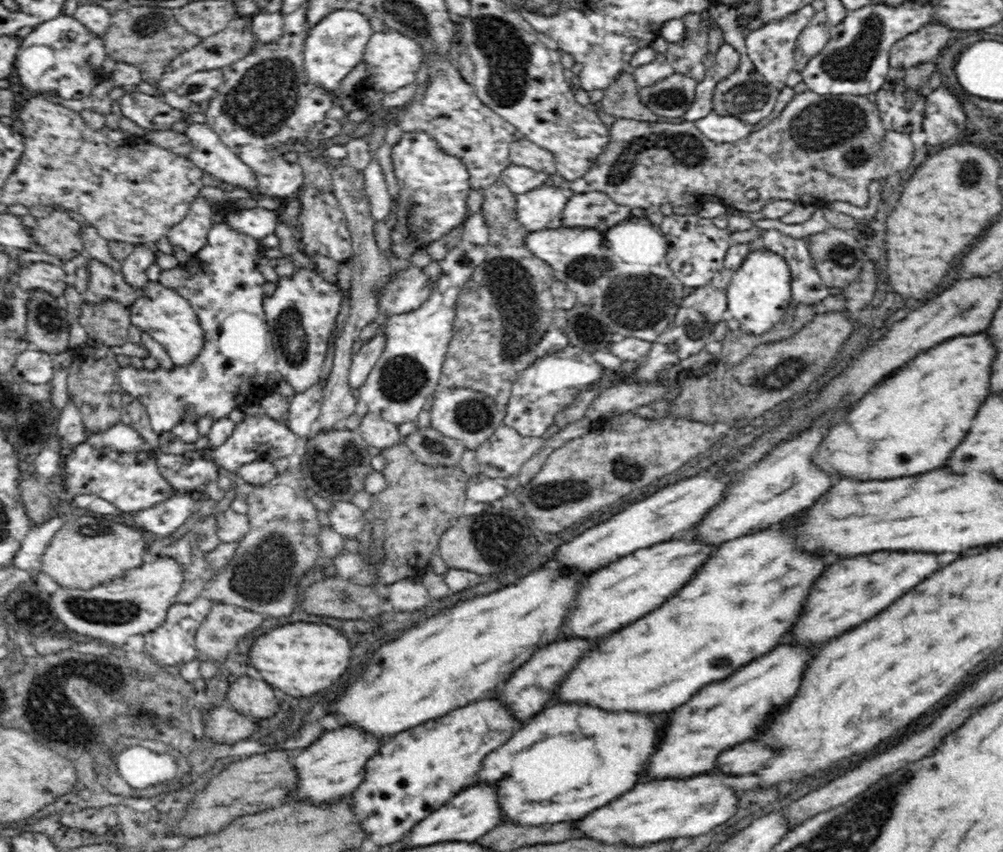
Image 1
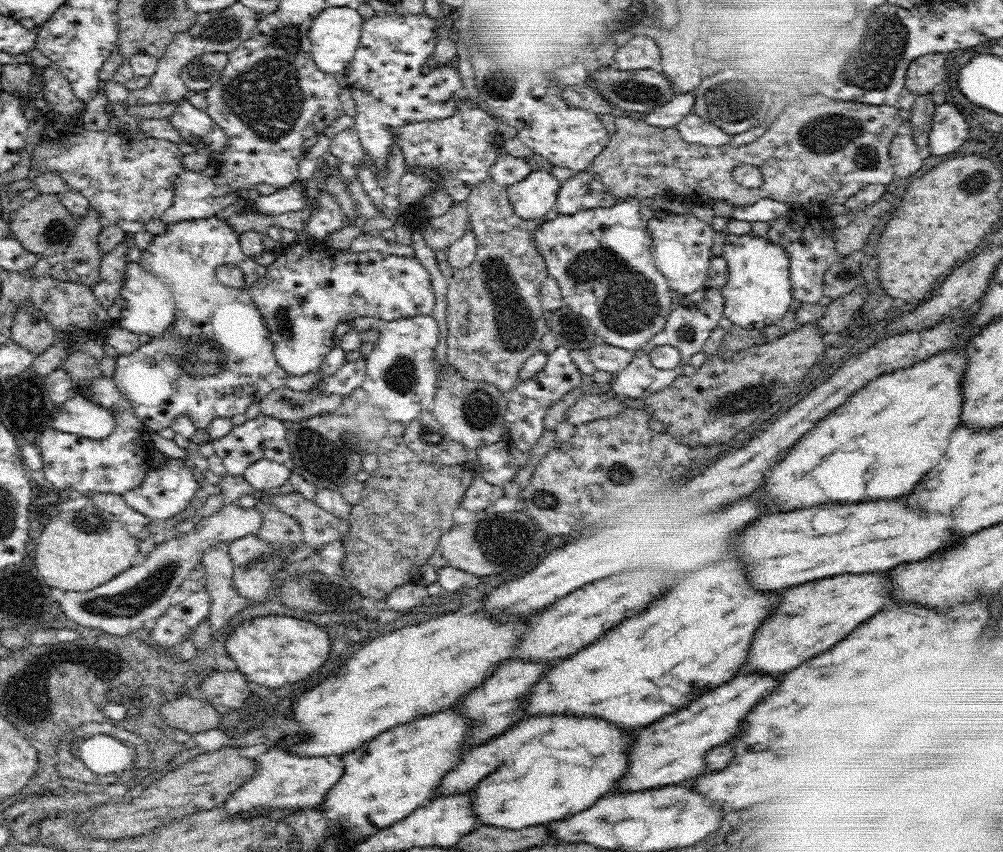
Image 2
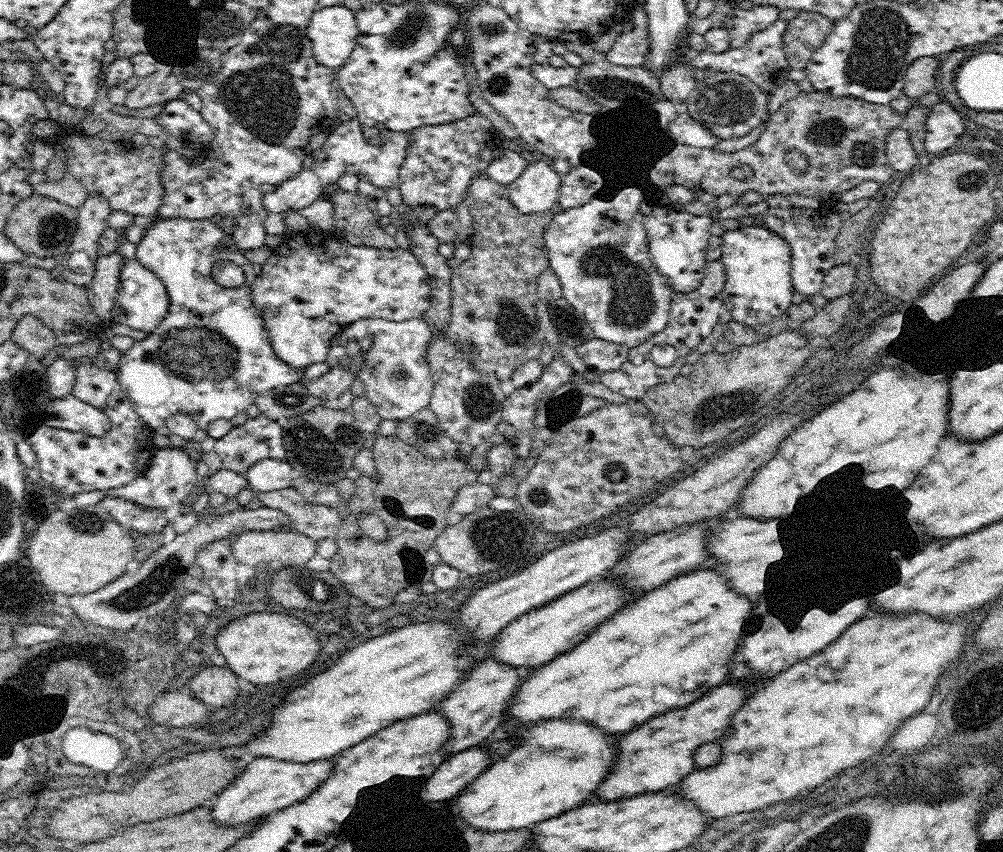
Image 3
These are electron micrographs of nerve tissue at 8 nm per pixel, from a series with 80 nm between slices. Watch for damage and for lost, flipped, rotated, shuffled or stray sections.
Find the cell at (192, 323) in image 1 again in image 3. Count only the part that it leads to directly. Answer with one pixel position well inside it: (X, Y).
(143, 303)

